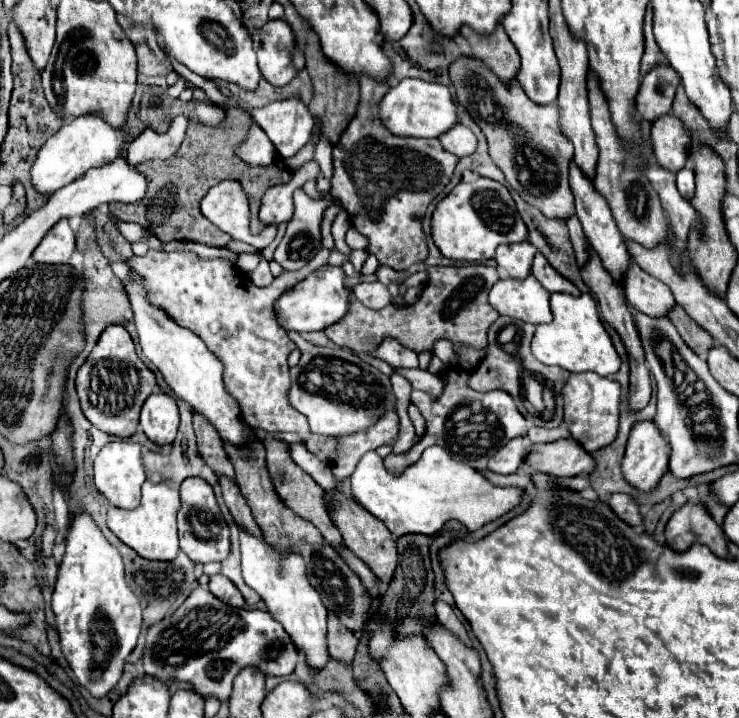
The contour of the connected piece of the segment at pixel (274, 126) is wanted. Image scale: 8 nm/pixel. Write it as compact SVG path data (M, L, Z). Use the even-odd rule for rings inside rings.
M289 98L283 102L271 102L263 108L247 106L245 110L265 130L265 134L275 144L281 158L289 158L301 146L305 146L315 126L315 120L309 108L297 98Z

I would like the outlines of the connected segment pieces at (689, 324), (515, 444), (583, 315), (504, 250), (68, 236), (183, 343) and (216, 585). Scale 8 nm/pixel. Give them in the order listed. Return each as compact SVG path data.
M677 304L673 306L673 312L669 314L669 320L673 320L673 324L677 326L681 338L687 342L687 346L689 346L695 354L705 356L707 350L713 348L713 344L715 344L713 336L711 336L707 330L703 330L681 306L677 306Z
M517 436L513 440L509 440L509 444L505 444L491 460L489 460L489 470L499 472L499 474L513 474L517 472L517 468L521 466L521 462L525 460L527 454L527 446L525 446L525 438Z
M563 292L551 294L551 312L553 312L553 322L541 324L535 330L531 350L533 356L547 364L547 366L561 366L569 372L597 372L599 376L611 376L619 370L621 358L611 342L609 332L605 330L597 304L591 294L581 294L581 296L565 296Z
M517 242L517 244L503 244L497 248L495 260L501 268L505 268L509 272L511 278L527 278L531 272L531 264L533 264L533 256L535 256L537 248L533 248L533 244L525 242Z
M59 220L51 232L45 234L39 248L33 252L35 262L43 264L65 264L75 252L75 234L69 226L69 220Z
M127 270L127 282L123 286L135 314L135 328L143 354L159 368L173 392L189 402L193 410L201 412L215 426L223 440L243 446L247 434L239 420L241 408L237 400L231 398L223 388L221 362L207 350L197 334L189 332L189 328L181 328L177 322L169 320L169 316L165 316L165 312L161 312L155 304L149 304L149 292L145 292L145 286L141 286L141 276L137 276L137 272Z
M223 574L211 576L211 580L209 580L209 590L211 590L219 600L223 600L223 602L229 604L229 606L237 606L237 608L245 606L245 600L243 600L241 592L239 592L239 590L235 588L235 584L233 584L229 578L225 578Z

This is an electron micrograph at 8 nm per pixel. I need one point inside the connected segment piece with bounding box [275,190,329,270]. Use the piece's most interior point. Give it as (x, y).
(302, 241)

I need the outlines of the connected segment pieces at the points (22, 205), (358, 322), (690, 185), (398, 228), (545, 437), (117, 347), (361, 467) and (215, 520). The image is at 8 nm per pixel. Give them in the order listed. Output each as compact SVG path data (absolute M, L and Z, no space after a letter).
M15 182L15 186L13 186L13 200L3 212L3 224L11 224L17 216L21 216L25 212L25 208L27 208L25 190L23 190L23 186L19 182Z
M485 264L471 266L427 266L429 280L423 286L421 298L415 304L403 308L389 304L381 310L369 310L359 300L353 300L349 312L337 322L325 328L325 334L331 342L353 352L375 352L385 338L395 338L403 346L409 346L415 352L433 350L437 338L449 338L457 344L471 344L475 348L487 346L487 328L499 318L499 312L487 302L491 286L499 280L497 268Z
M683 168L677 172L677 190L681 192L683 198L691 200L693 192L695 192L695 178L693 178L693 170L691 168Z
M361 74L361 108L357 118L349 122L349 128L341 134L341 140L333 146L333 176L331 176L331 196L339 198L351 216L351 224L369 238L369 252L377 256L381 264L395 270L405 270L419 260L427 258L427 242L421 228L421 218L429 202L443 192L449 182L457 156L447 152L435 138L401 138L391 134L377 120L377 102L389 90L389 82L373 80L369 74Z
M561 424L561 426L557 426L557 428L551 428L551 430L533 426L533 428L527 432L527 440L529 440L531 444L555 442L555 440L559 440L559 438L569 438L569 430L565 428L565 424Z
M109 326L97 340L95 348L79 368L75 378L81 410L85 418L99 430L113 436L133 436L139 424L139 412L143 402L157 386L155 374L143 364L135 352L135 344L123 326Z
M441 446L427 448L419 462L401 474L387 472L383 458L377 452L367 452L351 474L351 490L357 502L377 516L393 536L409 532L431 536L439 532L447 520L457 520L469 530L477 530L521 502L521 488L493 486L481 472L465 462L453 460Z
M187 478L181 482L181 510L177 514L179 522L179 546L193 562L223 562L229 554L229 528L219 516L219 506L215 502L211 486L201 478Z

